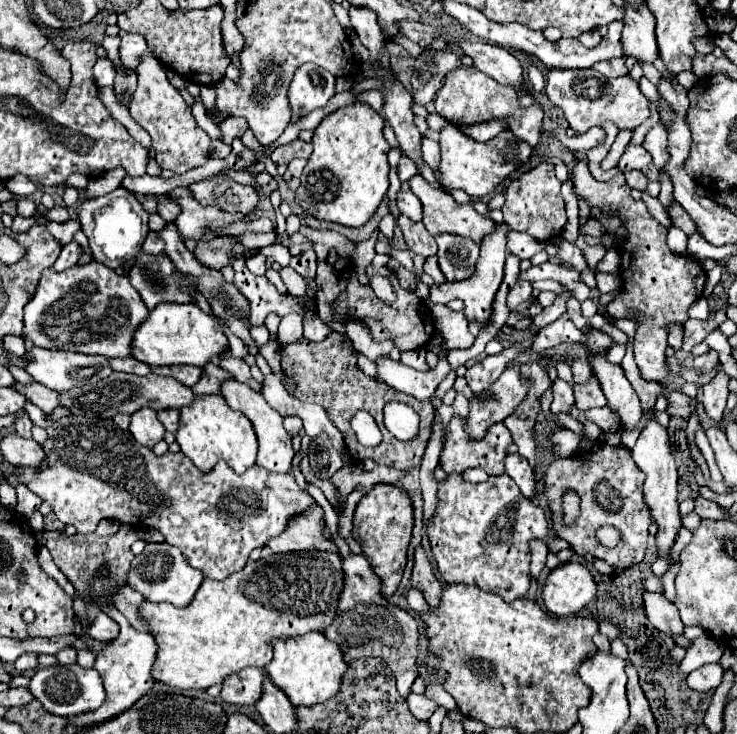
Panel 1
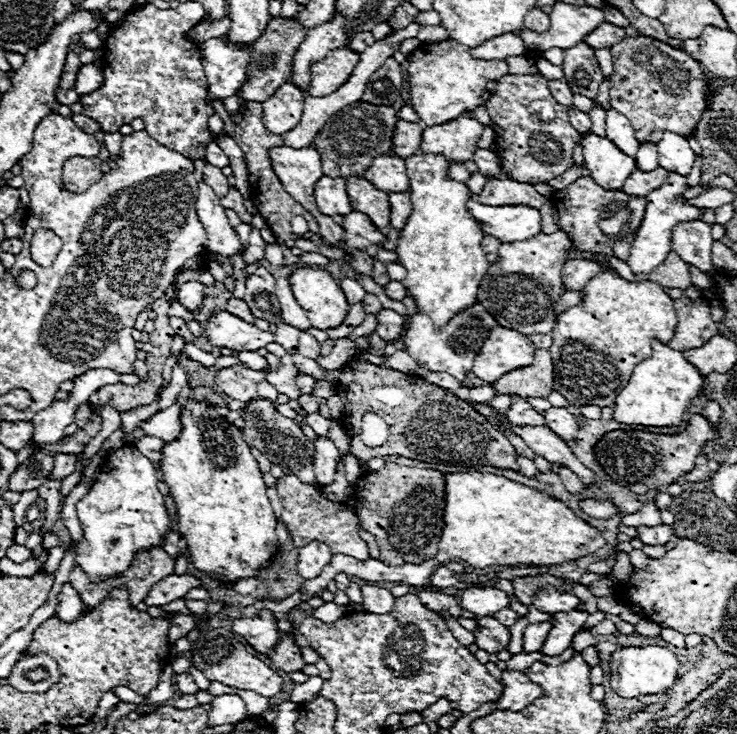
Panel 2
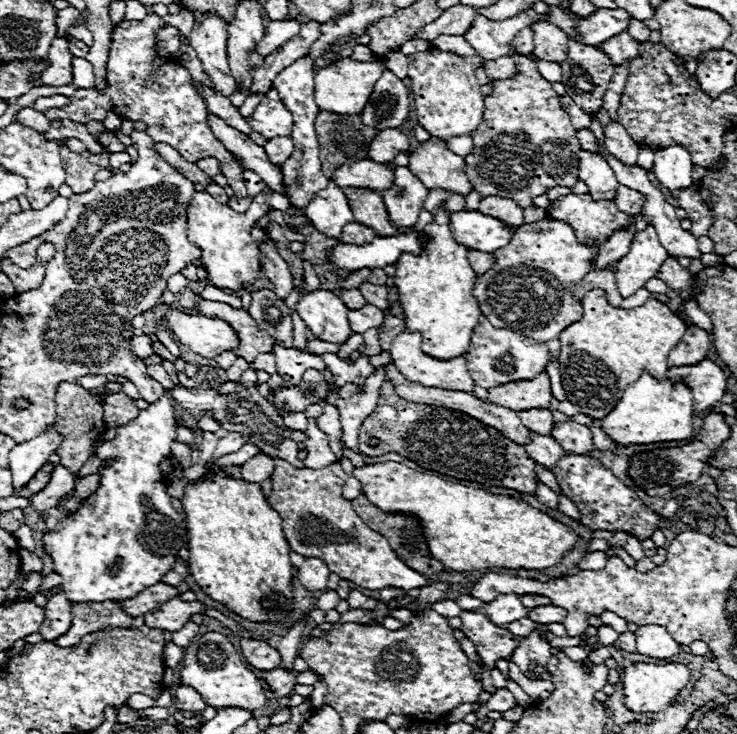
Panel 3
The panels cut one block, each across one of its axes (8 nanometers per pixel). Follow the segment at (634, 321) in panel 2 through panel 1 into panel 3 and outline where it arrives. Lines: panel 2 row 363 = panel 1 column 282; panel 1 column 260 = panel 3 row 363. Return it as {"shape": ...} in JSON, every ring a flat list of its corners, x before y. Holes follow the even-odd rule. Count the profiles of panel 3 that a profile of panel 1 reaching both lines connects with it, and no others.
{"shape":[[602,288,590,290,582,300,584,316,566,328,558,340,562,344,558,354,558,368,566,398,596,420,604,418,622,398,628,384,636,382,642,372,654,378,664,378,668,372,668,352,682,340,684,322,672,314,668,304,648,298,636,308,612,308]]}

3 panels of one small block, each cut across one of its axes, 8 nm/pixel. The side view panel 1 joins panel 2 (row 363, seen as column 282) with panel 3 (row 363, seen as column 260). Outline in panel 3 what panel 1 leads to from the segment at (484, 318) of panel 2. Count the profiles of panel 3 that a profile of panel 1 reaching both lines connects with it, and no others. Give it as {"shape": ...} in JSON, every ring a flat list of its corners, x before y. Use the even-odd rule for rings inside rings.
{"shape":[[408,330,400,332,398,338,392,342,392,348,390,348,392,362,408,380,420,382,424,386,444,388,444,390,460,390,460,392,474,390,474,380,472,380,468,366,466,366,466,354,456,356,454,360,434,360,432,356,426,356,420,346,422,346,422,336,418,332,408,332]]}

